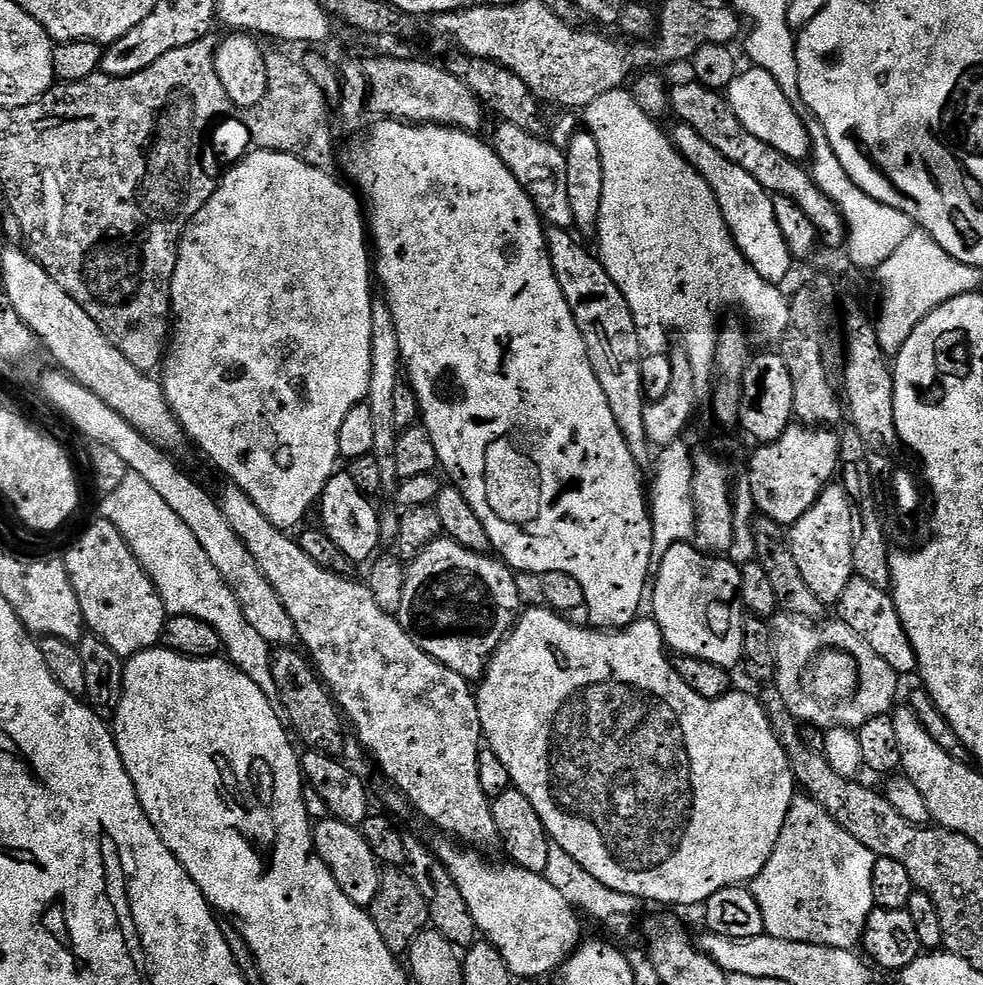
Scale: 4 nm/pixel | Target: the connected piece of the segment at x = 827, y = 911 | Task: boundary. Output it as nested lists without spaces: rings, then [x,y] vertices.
[[[797,795],[792,801],[788,820],[780,832],[780,841],[776,844],[770,862],[766,862],[764,869],[750,884],[764,911],[767,935],[811,940],[818,944],[830,944],[834,948],[855,949],[864,939],[864,927],[872,909],[877,907],[877,859],[877,853],[848,832],[823,804],[807,795]]]

